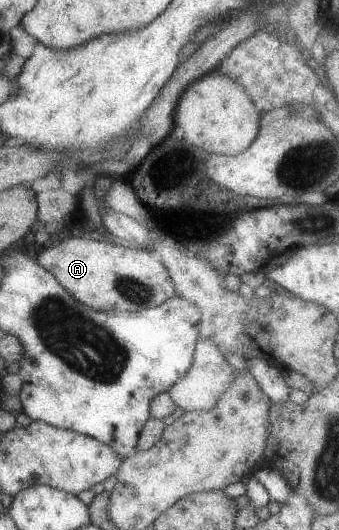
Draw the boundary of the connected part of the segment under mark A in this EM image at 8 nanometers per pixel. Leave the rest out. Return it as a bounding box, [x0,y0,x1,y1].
[35,236,175,312]

